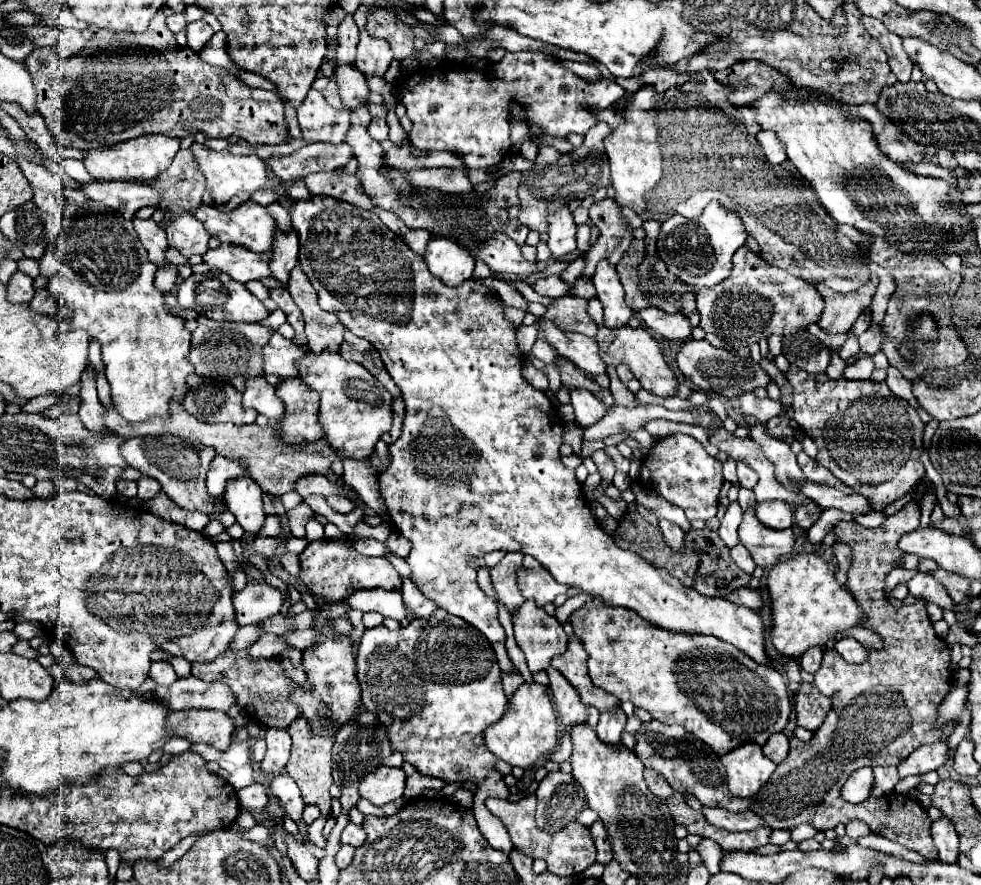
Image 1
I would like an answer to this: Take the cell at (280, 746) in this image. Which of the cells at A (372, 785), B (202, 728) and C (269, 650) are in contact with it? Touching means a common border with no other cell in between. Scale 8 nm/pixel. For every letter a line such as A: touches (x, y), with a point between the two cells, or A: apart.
A: apart
B: apart
C: apart

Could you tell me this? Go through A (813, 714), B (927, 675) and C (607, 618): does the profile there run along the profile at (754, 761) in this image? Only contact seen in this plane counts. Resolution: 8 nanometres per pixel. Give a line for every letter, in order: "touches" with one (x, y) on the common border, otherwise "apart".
A: apart
B: touches (767, 781)
C: touches (741, 745)

